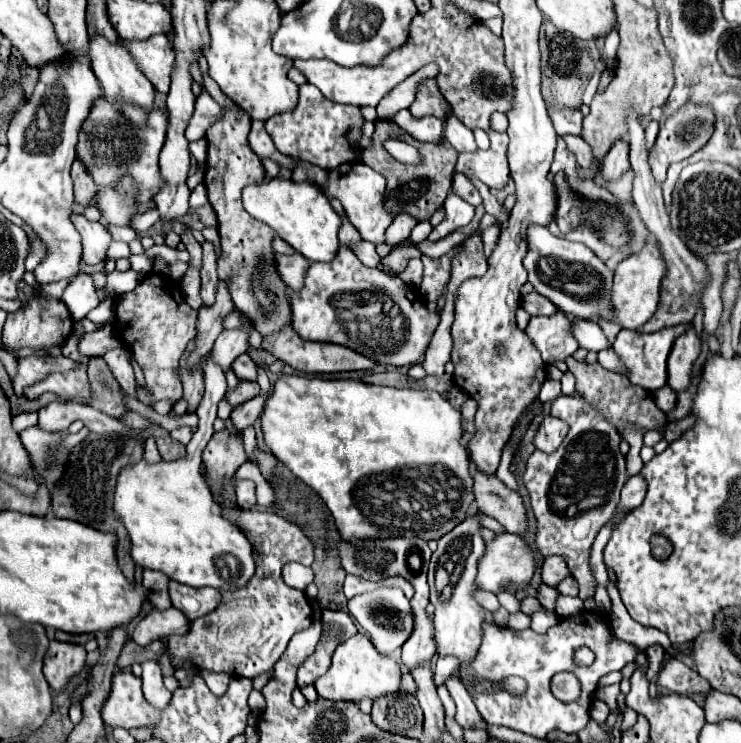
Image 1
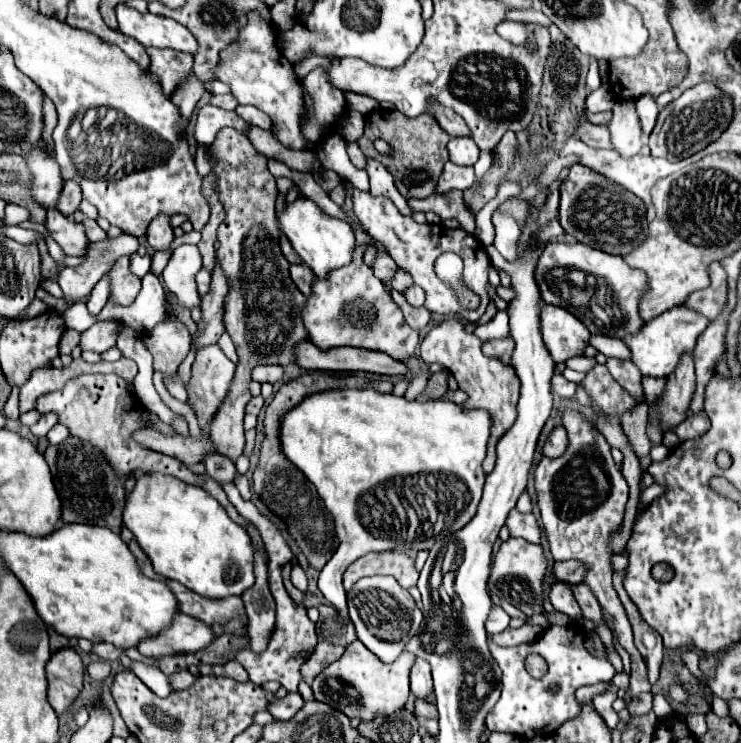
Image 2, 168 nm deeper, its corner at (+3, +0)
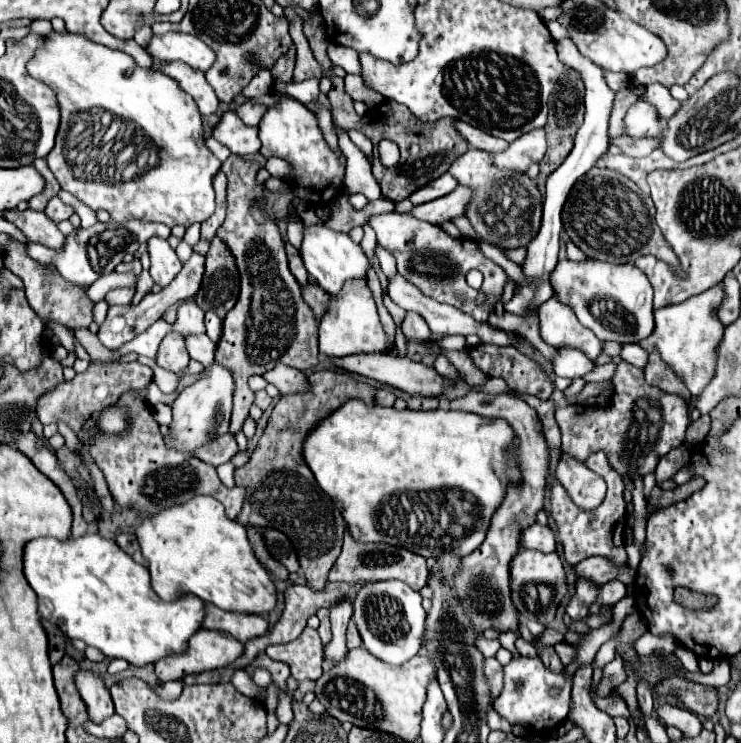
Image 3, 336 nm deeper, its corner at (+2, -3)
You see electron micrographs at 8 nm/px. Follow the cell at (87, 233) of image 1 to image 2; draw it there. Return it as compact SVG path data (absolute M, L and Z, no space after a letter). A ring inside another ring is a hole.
M50 208L46 212L46 228L68 256L84 256L84 252L88 252L90 240L86 236L84 224L70 220L60 210Z

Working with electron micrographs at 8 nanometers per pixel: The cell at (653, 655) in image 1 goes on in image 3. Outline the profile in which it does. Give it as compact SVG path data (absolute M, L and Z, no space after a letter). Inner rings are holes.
M641 681L637 687L637 699L639 699L639 709L643 715L653 713L653 691L647 681Z

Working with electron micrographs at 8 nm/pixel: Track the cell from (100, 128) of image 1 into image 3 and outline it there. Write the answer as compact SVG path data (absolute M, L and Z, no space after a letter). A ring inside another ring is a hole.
M55 31L29 61L29 73L49 85L59 99L61 125L55 147L47 155L47 165L63 191L69 191L93 211L105 209L117 223L141 219L159 221L169 227L189 227L193 223L203 223L213 215L213 177L217 175L221 161L205 145L201 113L197 111L195 101L181 91L175 79L161 71L143 69L127 53L97 45L83 35ZM103 115L109 115L109 123L103 121ZM143 169L145 173L139 177L121 181L121 173Z

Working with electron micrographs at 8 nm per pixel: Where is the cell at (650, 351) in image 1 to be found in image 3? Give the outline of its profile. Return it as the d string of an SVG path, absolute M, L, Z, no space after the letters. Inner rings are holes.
M721 283L717 287L711 287L709 291L695 295L679 305L669 305L655 311L655 331L643 339L639 345L645 347L649 353L657 349L663 357L663 361L673 367L677 375L683 377L687 389L693 399L701 395L701 391L711 383L715 375L717 365L717 343L721 343L723 335L723 323L717 319L717 307L723 299Z

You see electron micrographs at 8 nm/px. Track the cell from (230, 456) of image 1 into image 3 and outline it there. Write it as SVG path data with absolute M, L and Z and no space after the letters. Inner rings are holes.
M229 155L221 171L227 175L227 219L217 229L217 235L231 249L239 275L241 275L241 293L235 307L223 319L223 333L217 343L215 361L229 369L235 377L233 391L233 415L231 415L231 433L235 435L243 421L249 415L253 403L253 391L247 385L251 375L263 375L271 371L277 363L307 371L319 363L317 349L317 319L313 311L305 305L301 297L301 287L287 267L285 243L279 235L275 223L265 221L263 225L255 223L249 209L257 195L263 195L265 185L257 185L257 163L245 161L243 157Z

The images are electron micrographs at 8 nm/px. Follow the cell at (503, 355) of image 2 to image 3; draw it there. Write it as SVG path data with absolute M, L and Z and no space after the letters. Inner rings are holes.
M477 345L469 349L469 357L487 377L503 377L507 385L519 393L549 399L553 383L539 363L531 361L515 347Z

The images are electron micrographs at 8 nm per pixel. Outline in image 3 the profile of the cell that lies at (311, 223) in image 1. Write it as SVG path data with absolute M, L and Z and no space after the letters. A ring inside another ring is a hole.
M327 225L305 227L301 257L303 257L303 263L309 271L309 275L313 275L317 279L319 287L325 289L331 295L341 291L345 281L349 281L349 279L367 279L367 271L371 267L371 263L369 263L367 255L363 253L361 245L353 243L347 233L333 231Z

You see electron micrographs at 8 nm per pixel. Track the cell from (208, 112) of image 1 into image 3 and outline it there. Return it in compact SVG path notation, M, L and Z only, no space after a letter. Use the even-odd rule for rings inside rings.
M227 111L219 125L213 129L213 137L227 145L235 155L253 155L259 153L261 141L257 137L257 127L245 125L235 111Z

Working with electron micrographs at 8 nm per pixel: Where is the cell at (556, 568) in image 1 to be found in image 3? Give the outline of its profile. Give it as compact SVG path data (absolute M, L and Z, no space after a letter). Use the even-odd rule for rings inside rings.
M599 555L581 561L579 565L575 565L575 571L579 577L591 579L597 585L605 585L607 581L613 581L613 579L619 579L625 585L631 585L635 579L635 571L629 569L629 565L613 567L613 563L609 563L609 559L599 557Z

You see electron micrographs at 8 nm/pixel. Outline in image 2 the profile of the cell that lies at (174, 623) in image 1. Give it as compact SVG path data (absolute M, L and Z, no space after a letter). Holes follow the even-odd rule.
M174 614L172 624L160 634L140 640L138 650L144 656L164 656L164 654L182 654L182 652L198 652L212 642L214 634L208 624L186 616Z

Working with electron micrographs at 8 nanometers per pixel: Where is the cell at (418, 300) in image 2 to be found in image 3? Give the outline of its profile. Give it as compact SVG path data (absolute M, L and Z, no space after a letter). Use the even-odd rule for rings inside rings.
M407 313L407 317L401 323L401 331L403 331L403 335L405 335L407 341L421 339L417 343L431 343L431 339L433 339L433 333L429 331L427 323L417 313Z

